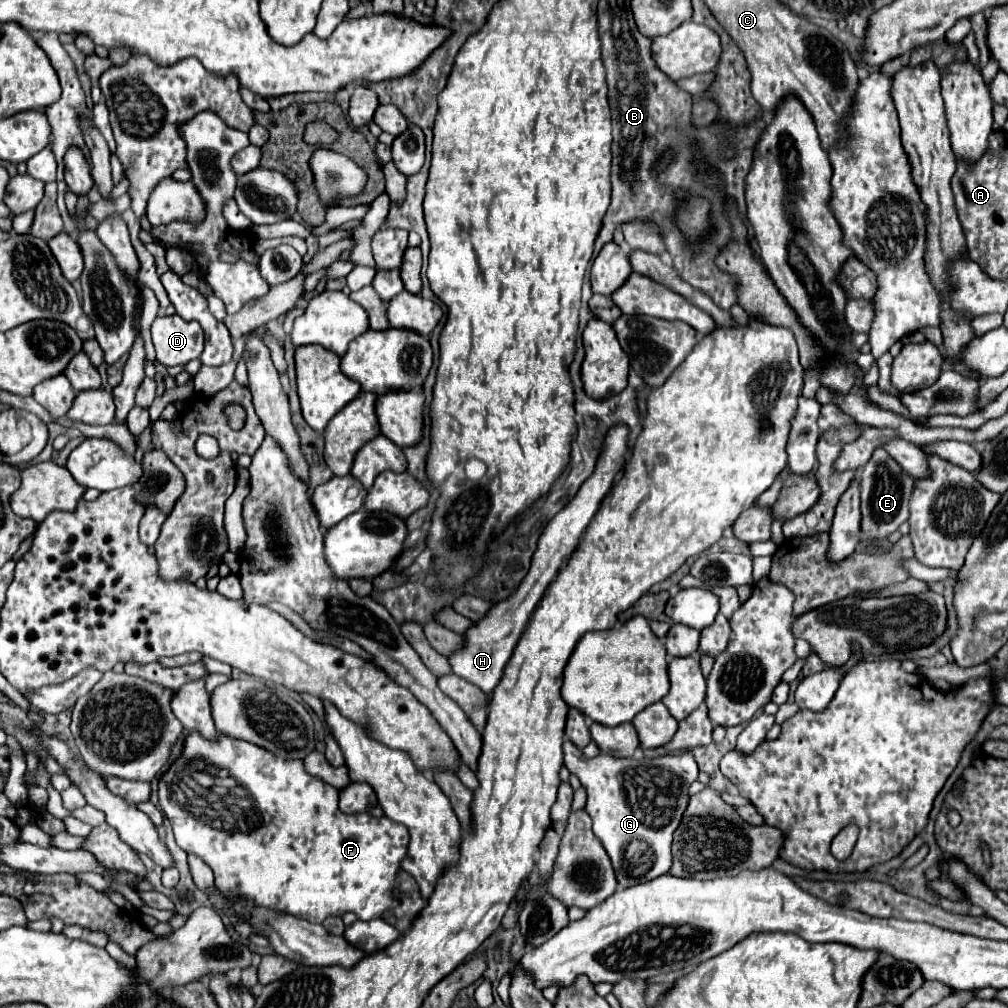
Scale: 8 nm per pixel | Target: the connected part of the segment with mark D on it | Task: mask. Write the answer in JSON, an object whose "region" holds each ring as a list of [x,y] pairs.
{"region":[[[179,315],[157,317],[151,327],[157,361],[163,365],[185,365],[199,359],[203,353],[203,329],[195,321],[185,321]]]}

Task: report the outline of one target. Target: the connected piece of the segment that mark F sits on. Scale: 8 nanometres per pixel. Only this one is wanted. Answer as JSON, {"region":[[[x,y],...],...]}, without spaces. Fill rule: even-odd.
{"region":[[[189,733],[181,757],[159,779],[157,795],[159,795],[159,807],[163,809],[165,817],[171,821],[177,845],[185,853],[193,853],[193,855],[201,857],[213,869],[215,887],[225,897],[229,897],[231,901],[243,899],[249,905],[289,913],[289,915],[305,919],[309,923],[323,923],[327,917],[343,917],[347,913],[355,913],[357,919],[369,921],[369,919],[381,917],[389,909],[399,907],[399,899],[397,899],[399,881],[397,881],[397,875],[401,871],[399,861],[403,861],[403,857],[407,855],[407,845],[409,845],[407,827],[403,827],[399,823],[393,823],[387,817],[377,819],[377,817],[363,815],[363,813],[357,813],[357,815],[341,813],[339,807],[337,807],[337,789],[323,783],[323,781],[319,781],[317,777],[309,775],[305,771],[305,767],[303,767],[303,761],[299,761],[299,759],[283,759],[283,757],[271,755],[271,751],[267,751],[263,747],[257,747],[257,745],[241,741],[241,739],[231,739],[231,737],[225,737],[225,735],[219,735],[217,741],[207,741],[199,733]]]}

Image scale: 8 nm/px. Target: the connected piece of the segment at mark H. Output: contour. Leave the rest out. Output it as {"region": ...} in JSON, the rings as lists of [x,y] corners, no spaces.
{"region":[[[617,423],[615,427],[609,429],[601,453],[597,457],[597,465],[593,475],[581,485],[581,489],[577,491],[577,495],[547,523],[537,551],[533,555],[531,561],[531,569],[525,575],[523,583],[517,587],[517,591],[507,597],[505,601],[499,601],[491,607],[491,611],[487,613],[487,619],[483,617],[481,621],[477,621],[467,633],[465,633],[465,645],[463,651],[457,651],[449,657],[449,663],[453,667],[453,673],[467,679],[469,683],[477,685],[479,689],[483,689],[485,693],[491,693],[493,687],[499,683],[501,675],[503,675],[503,667],[507,665],[527,621],[529,615],[533,613],[533,609],[537,607],[539,599],[543,597],[547,585],[553,581],[553,577],[557,575],[557,571],[561,569],[563,561],[575,551],[585,527],[589,525],[591,517],[595,515],[595,511],[599,509],[601,499],[607,495],[607,491],[613,485],[615,475],[619,473],[619,469],[625,463],[625,453],[627,453],[627,437],[629,437],[629,427],[625,423]]]}

